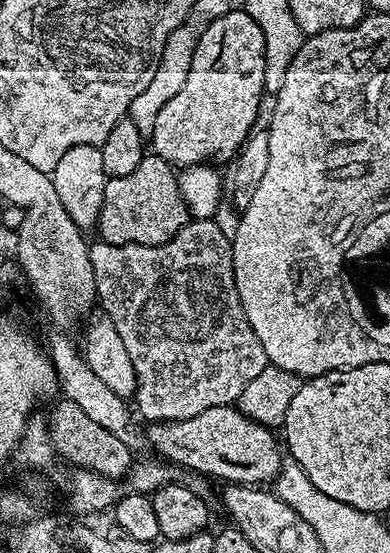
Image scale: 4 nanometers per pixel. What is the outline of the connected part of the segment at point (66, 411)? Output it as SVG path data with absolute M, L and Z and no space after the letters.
M60 400L55 403L56 407L52 410L52 415L47 415L48 435L52 441L55 453L60 454L68 462L73 462L73 467L81 470L89 470L95 474L101 474L104 478L123 479L128 471L132 469L134 452L118 440L111 432L106 432L78 408L78 404L67 400Z

